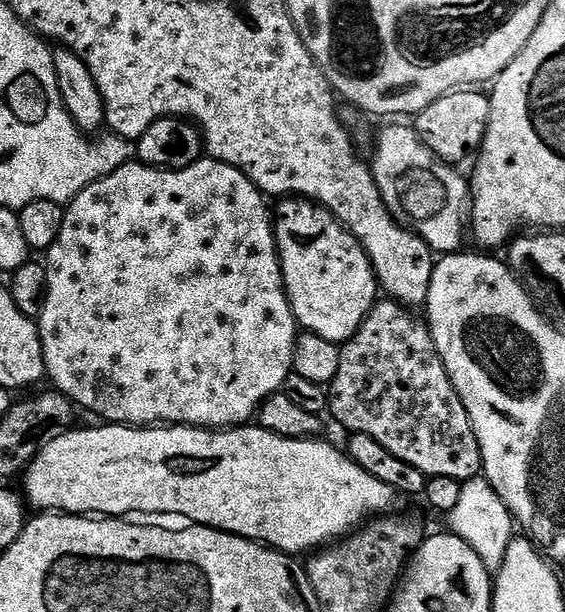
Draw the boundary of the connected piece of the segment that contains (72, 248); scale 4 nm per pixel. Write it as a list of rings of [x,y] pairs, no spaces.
[[[201,159],[184,169],[155,169],[152,165],[145,165],[138,160],[122,165],[119,169],[112,169],[108,177],[101,178],[97,183],[85,187],[77,196],[69,202],[63,214],[61,223],[61,235],[57,235],[57,243],[51,249],[46,250],[45,264],[49,275],[49,299],[45,299],[45,311],[37,318],[39,334],[43,343],[43,354],[47,367],[47,377],[52,381],[54,388],[64,393],[70,401],[75,402],[80,410],[92,409],[97,416],[103,417],[104,422],[117,425],[129,425],[132,427],[159,427],[173,425],[189,425],[200,429],[214,429],[222,431],[232,427],[243,427],[247,421],[256,416],[259,406],[273,393],[278,393],[283,388],[285,379],[291,376],[295,367],[295,342],[297,340],[297,322],[291,310],[291,301],[287,298],[287,289],[283,285],[283,264],[279,261],[279,244],[275,238],[275,221],[271,217],[271,209],[268,198],[256,185],[244,175],[242,169],[233,167],[224,161],[214,159]]]

